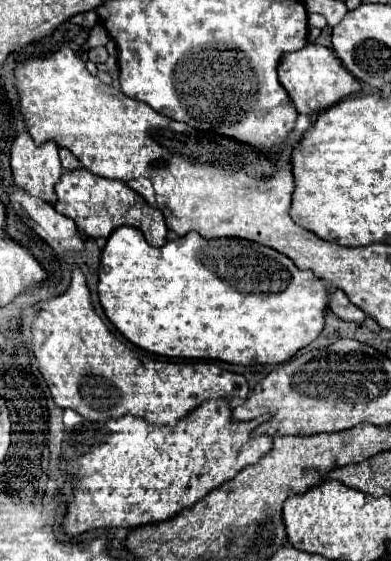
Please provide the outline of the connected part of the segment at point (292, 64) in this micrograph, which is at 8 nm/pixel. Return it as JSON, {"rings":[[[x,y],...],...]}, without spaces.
{"rings":[[[310,43],[300,51],[284,53],[278,65],[278,77],[282,87],[288,91],[296,111],[304,115],[324,111],[336,105],[342,97],[348,97],[360,91],[360,83],[344,69],[340,59],[328,47],[322,47],[316,43]]]}

